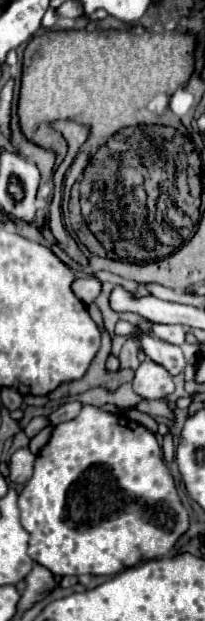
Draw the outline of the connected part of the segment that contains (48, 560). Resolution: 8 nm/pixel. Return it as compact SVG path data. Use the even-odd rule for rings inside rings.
M83 406L75 420L57 424L53 428L51 440L37 454L35 470L33 470L31 480L25 484L23 492L19 494L19 510L21 510L21 526L29 532L29 556L35 562L39 562L45 568L49 568L55 576L81 576L81 574L115 576L125 568L131 568L135 564L165 556L175 546L175 542L189 530L189 514L187 514L185 506L181 504L181 500L177 496L177 490L175 490L175 484L173 484L173 476L169 474L169 470L167 470L165 462L163 462L161 446L157 444L155 434L151 434L141 424L135 424L133 420L127 420L127 416L123 416L123 414L103 412L97 406Z

